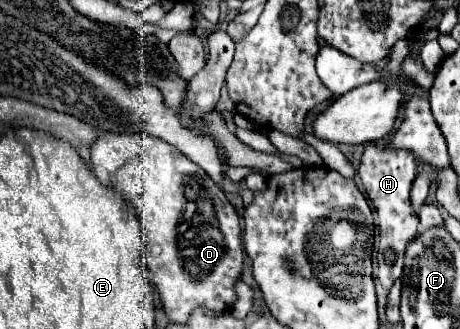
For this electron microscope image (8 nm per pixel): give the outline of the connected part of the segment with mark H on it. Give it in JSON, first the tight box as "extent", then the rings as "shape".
{"extent":[358,147,418,291],"shape":[[[368,147],[362,155],[358,175],[374,209],[378,211],[378,283],[384,291],[390,291],[394,281],[402,277],[402,257],[406,243],[418,235],[418,217],[416,211],[410,207],[410,187],[416,177],[416,161],[408,151],[386,151],[384,147]]]}

